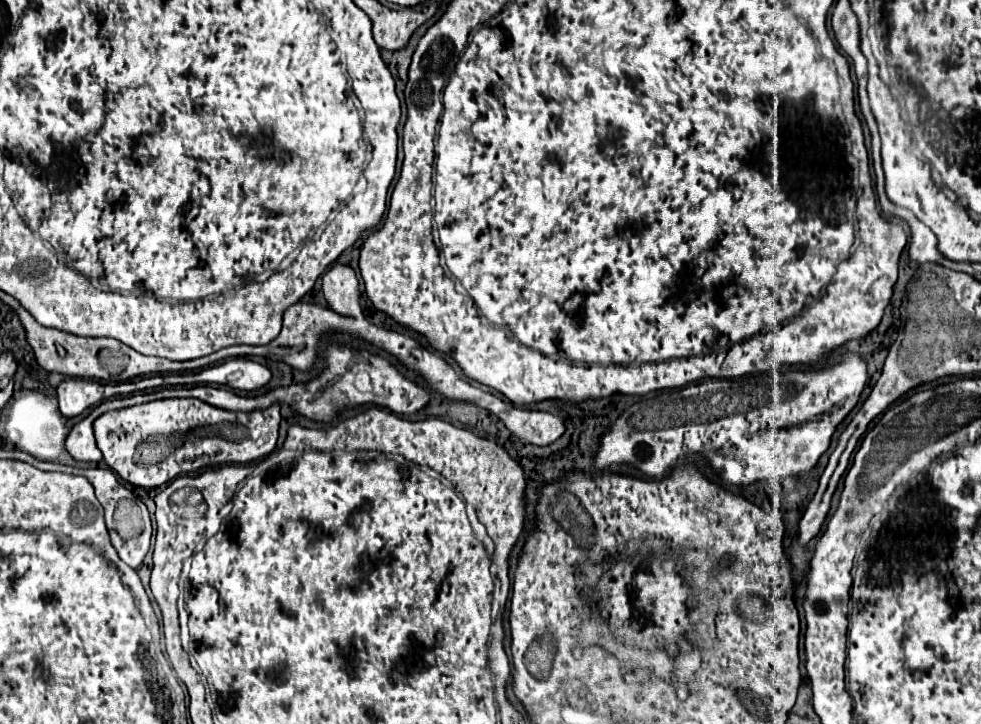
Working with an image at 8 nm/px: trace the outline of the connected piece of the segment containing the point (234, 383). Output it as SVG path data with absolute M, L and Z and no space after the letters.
M229 359L219 365L207 367L199 373L185 373L185 375L151 375L143 377L139 381L127 381L125 393L145 391L145 389L157 389L157 387L171 387L171 385L199 385L199 383L217 383L217 385L229 385L231 389L241 391L253 391L263 387L271 379L271 371L251 359Z

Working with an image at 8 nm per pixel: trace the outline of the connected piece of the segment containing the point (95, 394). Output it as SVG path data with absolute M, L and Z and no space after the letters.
M65 379L57 387L59 409L65 417L77 417L103 401L103 383L91 379Z

